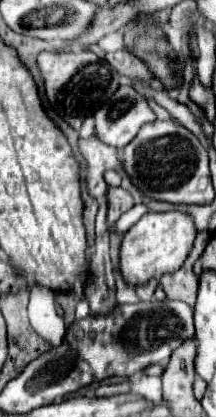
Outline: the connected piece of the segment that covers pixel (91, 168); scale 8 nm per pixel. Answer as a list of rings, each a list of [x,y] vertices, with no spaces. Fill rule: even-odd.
[[[88,137],[78,141],[80,153],[86,159],[86,187],[91,197],[100,201],[105,195],[105,189],[101,190],[97,179],[103,179],[103,173],[107,169],[121,171],[122,161],[116,148],[98,143],[98,139]],[[101,175],[101,176],[98,176]]]

